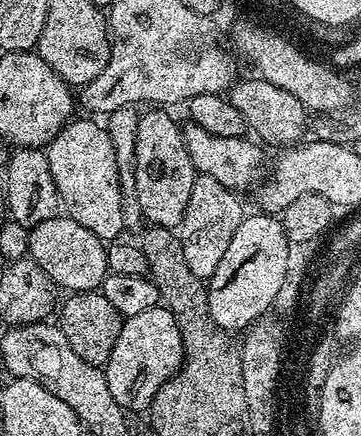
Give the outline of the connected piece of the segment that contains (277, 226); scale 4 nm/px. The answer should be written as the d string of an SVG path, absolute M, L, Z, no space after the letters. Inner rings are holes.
M272 214L255 215L245 215L238 230L234 230L234 238L230 238L230 247L226 250L218 270L214 270L214 274L206 282L210 318L214 318L218 327L223 328L229 334L236 334L236 331L239 333L241 330L248 329L261 314L267 312L285 280L289 241L283 222Z

